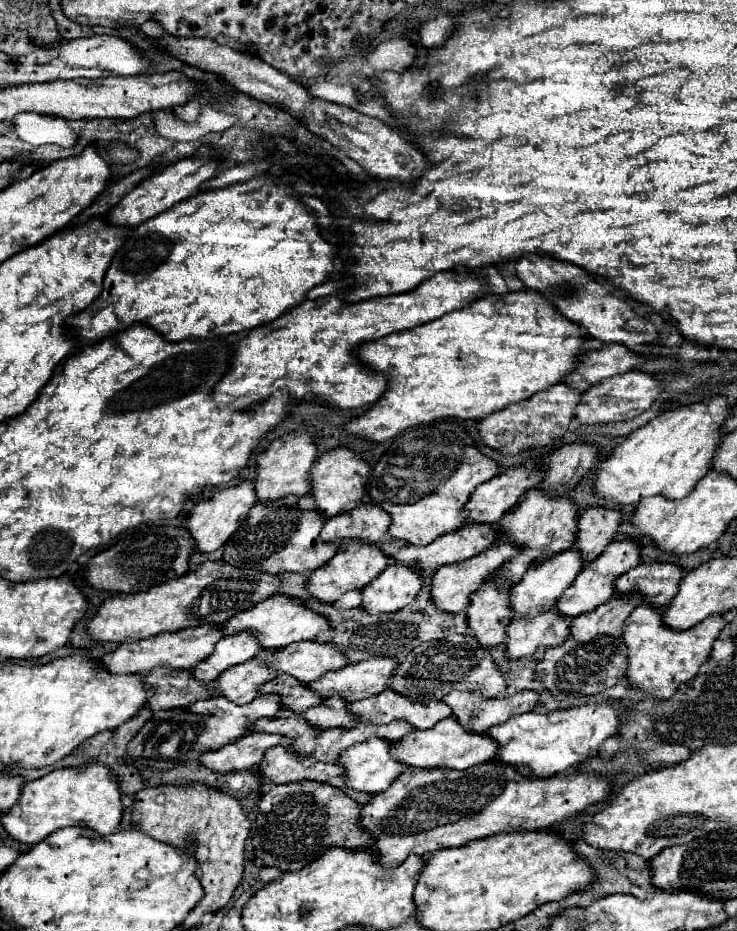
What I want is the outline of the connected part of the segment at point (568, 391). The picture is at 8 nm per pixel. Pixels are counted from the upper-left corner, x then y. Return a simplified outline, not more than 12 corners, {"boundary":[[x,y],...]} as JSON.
{"boundary":[[557,383],[477,423],[517,455],[557,441],[581,391]]}

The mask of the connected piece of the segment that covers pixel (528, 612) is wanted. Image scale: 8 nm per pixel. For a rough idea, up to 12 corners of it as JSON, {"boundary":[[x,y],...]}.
{"boundary":[[577,549],[531,567],[509,591],[517,617],[551,611],[583,563]]}

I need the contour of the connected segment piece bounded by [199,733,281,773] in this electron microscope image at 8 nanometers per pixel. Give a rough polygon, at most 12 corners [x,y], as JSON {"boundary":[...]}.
{"boundary":[[249,733],[199,763],[217,773],[253,769],[281,735]]}

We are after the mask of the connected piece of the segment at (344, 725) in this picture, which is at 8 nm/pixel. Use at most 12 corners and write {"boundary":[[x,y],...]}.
{"boundary":[[323,699],[301,717],[313,729],[351,729],[341,699]]}

